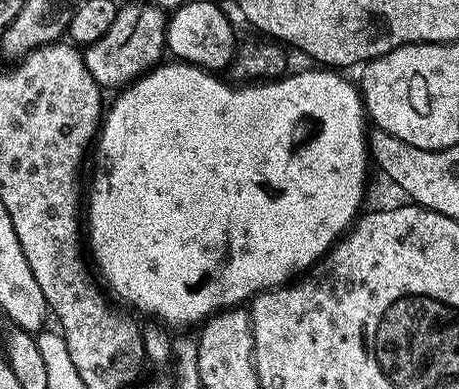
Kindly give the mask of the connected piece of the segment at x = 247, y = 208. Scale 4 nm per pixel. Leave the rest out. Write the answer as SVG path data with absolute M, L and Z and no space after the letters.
M163 62L121 89L111 104L109 101L102 127L92 145L94 173L90 176L90 193L84 196L84 232L88 237L88 256L96 272L98 267L97 275L100 280L102 275L101 283L108 289L109 295L115 301L123 300L118 302L127 309L139 308L146 318L153 318L171 329L190 328L193 324L201 325L216 312L245 305L261 292L283 287L299 274L313 268L358 219L362 191L366 188L368 117L355 81L353 84L342 76L345 75L334 70L310 66L307 72L298 72L295 76L287 74L265 82L246 82L239 86L225 79L222 81L221 75L207 72L194 64Z

